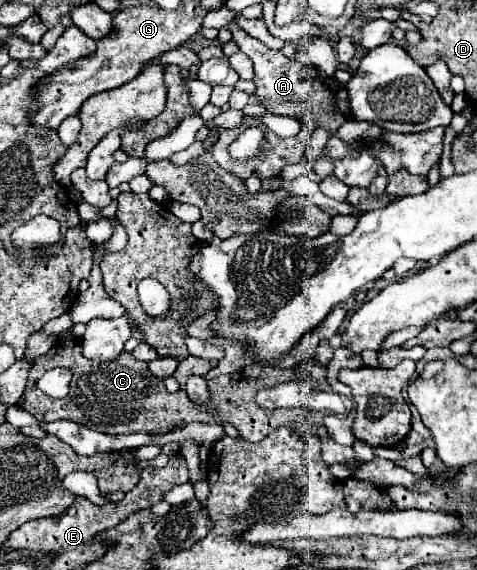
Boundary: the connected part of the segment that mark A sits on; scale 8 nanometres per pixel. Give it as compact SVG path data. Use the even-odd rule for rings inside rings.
M233 26L233 40L241 52L253 60L255 66L255 96L265 100L265 108L279 116L301 116L301 124L313 128L313 120L319 120L325 128L337 130L343 120L349 118L347 112L347 90L335 78L325 76L313 66L303 66L293 58L285 58L279 50L271 50L259 40L245 34L239 26ZM315 102L315 106L313 106Z

